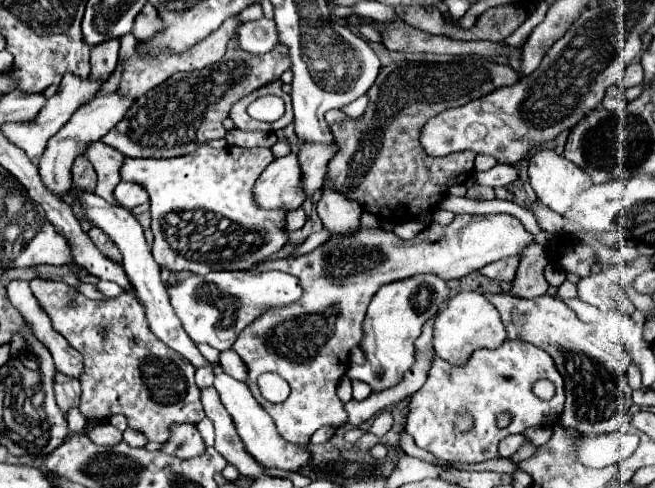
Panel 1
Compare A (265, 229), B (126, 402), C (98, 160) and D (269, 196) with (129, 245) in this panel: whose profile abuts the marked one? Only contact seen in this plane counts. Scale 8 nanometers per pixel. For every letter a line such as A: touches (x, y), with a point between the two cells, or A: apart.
A: touches (154, 257)
B: touches (158, 337)
C: touches (103, 199)
D: apart

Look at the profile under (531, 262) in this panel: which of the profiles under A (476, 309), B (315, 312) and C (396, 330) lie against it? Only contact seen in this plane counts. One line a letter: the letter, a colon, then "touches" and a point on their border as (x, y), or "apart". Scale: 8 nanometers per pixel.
A: apart
B: touches (526, 247)
C: apart

